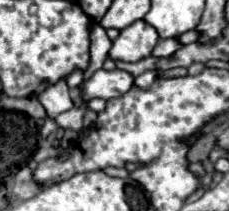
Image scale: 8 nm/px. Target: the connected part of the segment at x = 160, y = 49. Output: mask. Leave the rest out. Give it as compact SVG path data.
M171 38L171 40L159 40L159 44L157 44L155 50L153 50L153 56L169 58L169 56L173 56L179 48L181 48L181 42L179 42L177 38Z

